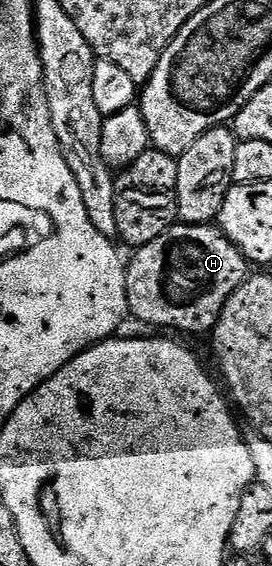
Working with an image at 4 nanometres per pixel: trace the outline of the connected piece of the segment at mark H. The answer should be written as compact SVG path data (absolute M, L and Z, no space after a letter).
M210 224L171 227L169 232L137 249L133 255L134 260L132 256L126 275L129 315L143 320L146 324L159 324L162 328L175 328L178 332L209 333L214 329L224 306L245 282L246 268L248 269L247 261L237 246L217 227Z

